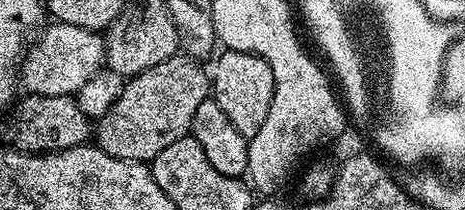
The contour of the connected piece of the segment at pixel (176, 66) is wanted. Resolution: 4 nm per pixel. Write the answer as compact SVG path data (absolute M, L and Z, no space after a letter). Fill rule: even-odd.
M176 54L149 70L130 77L121 98L93 124L93 144L113 158L150 162L165 146L191 131L193 114L209 98L209 72L198 59Z

